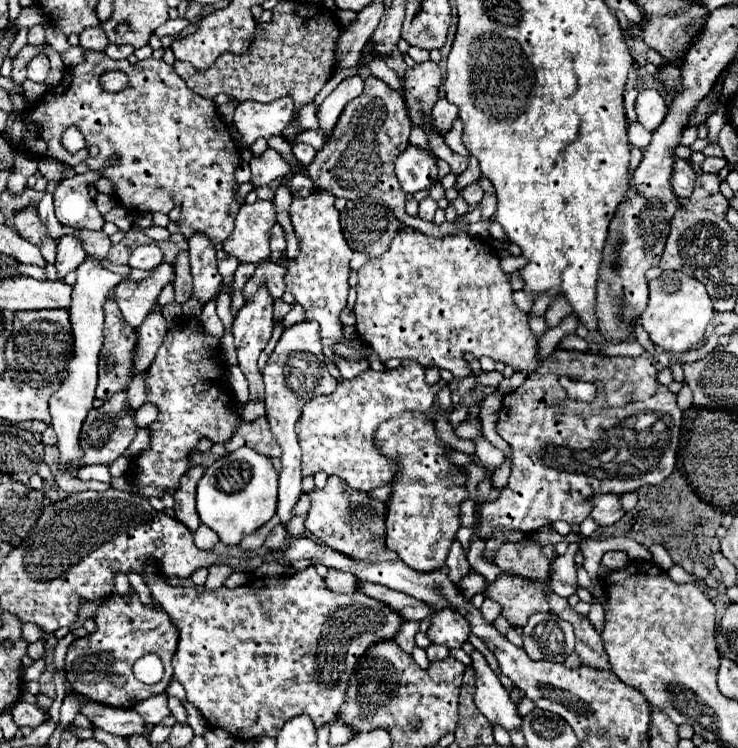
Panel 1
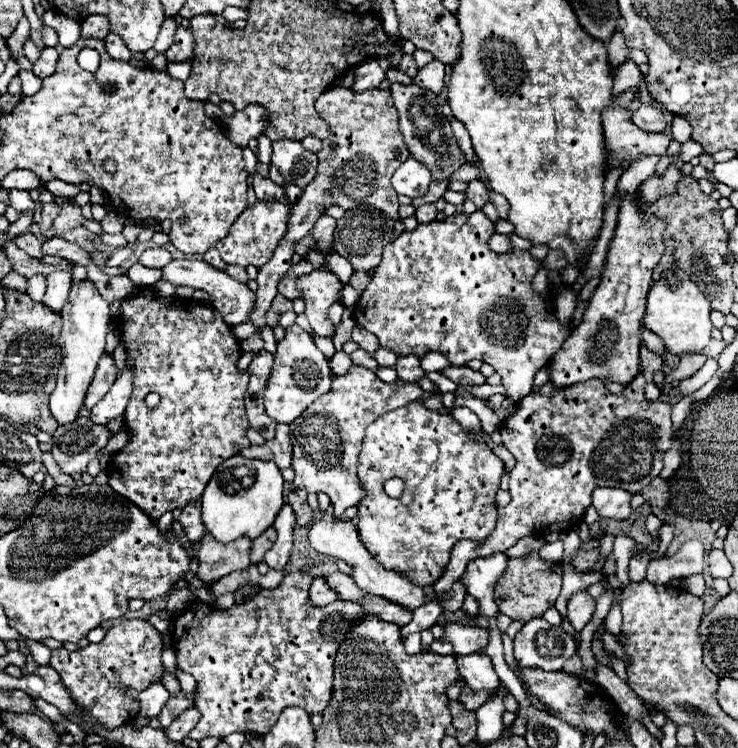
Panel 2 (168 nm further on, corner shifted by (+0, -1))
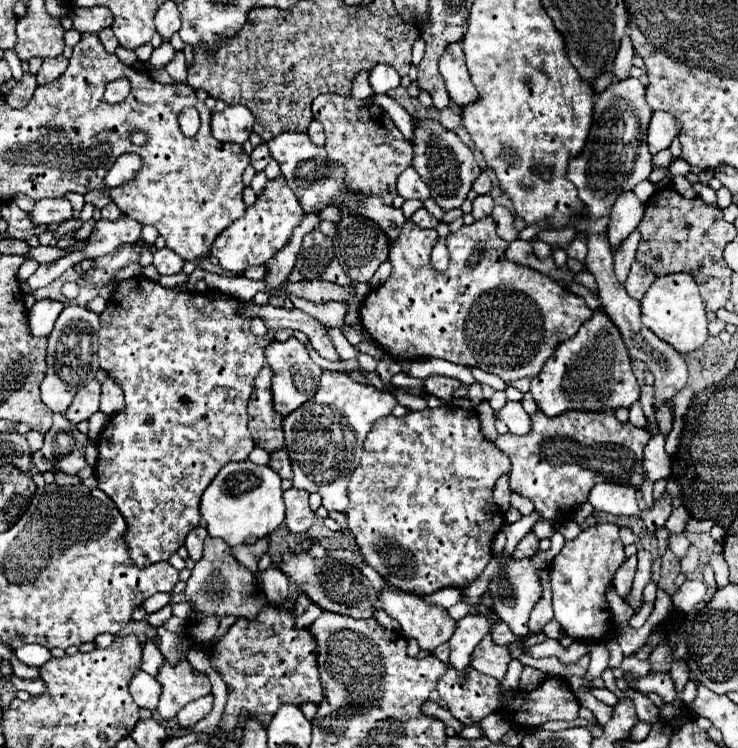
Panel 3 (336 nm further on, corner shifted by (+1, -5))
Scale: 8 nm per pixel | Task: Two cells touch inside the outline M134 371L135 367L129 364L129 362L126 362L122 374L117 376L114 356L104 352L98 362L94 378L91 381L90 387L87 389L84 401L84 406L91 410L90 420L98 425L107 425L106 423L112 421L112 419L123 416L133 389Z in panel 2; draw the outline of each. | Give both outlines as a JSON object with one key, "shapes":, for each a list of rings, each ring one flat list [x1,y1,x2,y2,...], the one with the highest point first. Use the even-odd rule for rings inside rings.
{"shapes":[[[104,352,98,362,90,387,87,389,84,406,91,410,116,382,116,378,117,368,114,356]],[[126,362,122,374,117,376,116,382,104,394,104,397,91,409,89,419,98,425,107,425,112,419,123,416,131,397,134,382,135,367]]]}

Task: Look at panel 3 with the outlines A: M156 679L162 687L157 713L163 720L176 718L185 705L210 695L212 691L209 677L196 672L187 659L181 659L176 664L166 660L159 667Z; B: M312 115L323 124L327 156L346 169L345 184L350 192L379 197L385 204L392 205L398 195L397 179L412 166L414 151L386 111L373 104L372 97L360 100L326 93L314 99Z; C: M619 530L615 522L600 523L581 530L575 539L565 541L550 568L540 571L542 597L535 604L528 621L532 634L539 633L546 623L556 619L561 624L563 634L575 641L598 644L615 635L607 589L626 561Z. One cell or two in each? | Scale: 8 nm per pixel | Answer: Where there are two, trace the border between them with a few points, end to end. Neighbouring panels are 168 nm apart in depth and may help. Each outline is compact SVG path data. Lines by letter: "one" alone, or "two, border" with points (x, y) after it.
A: one
B: one
C: two, border (549, 569), (549, 587), (551, 589), (551, 605), (554, 618)

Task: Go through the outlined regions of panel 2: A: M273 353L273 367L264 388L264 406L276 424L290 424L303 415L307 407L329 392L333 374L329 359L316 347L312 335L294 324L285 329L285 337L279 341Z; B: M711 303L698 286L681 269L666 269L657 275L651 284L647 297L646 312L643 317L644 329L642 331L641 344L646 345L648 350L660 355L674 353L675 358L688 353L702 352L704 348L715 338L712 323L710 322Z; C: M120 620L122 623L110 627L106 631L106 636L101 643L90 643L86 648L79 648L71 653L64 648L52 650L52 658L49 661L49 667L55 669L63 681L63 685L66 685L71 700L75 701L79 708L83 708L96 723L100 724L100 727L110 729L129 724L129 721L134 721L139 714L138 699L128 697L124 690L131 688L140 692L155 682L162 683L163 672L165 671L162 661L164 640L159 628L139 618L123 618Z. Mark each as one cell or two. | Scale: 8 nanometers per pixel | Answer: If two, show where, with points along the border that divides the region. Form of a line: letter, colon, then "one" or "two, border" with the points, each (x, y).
A: one
B: two, border (645, 328), (651, 330), (660, 338), (666, 354)
C: one

